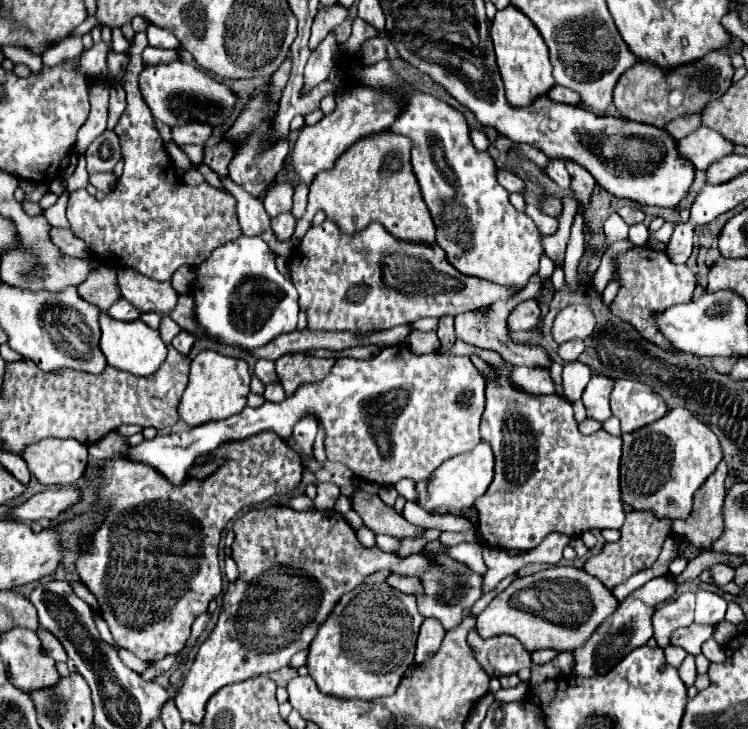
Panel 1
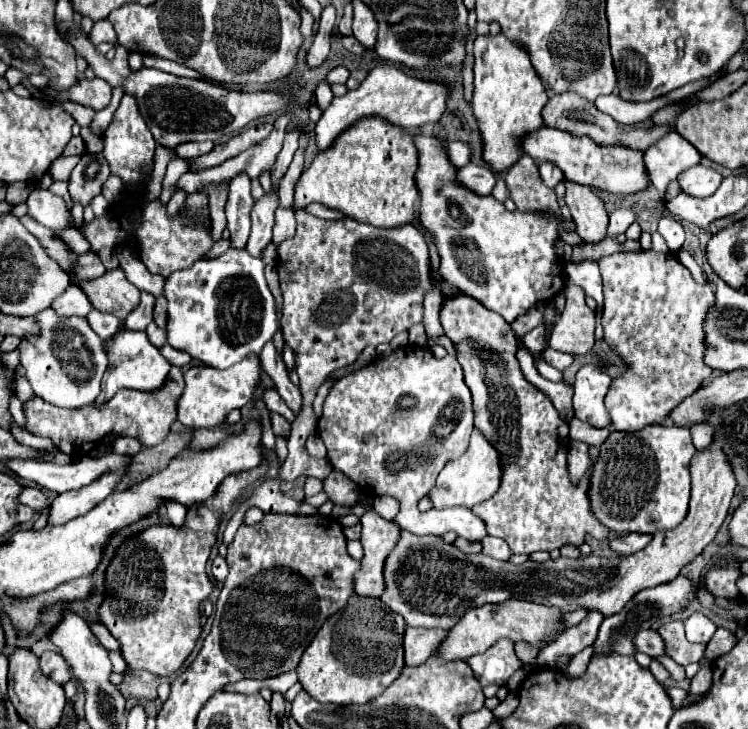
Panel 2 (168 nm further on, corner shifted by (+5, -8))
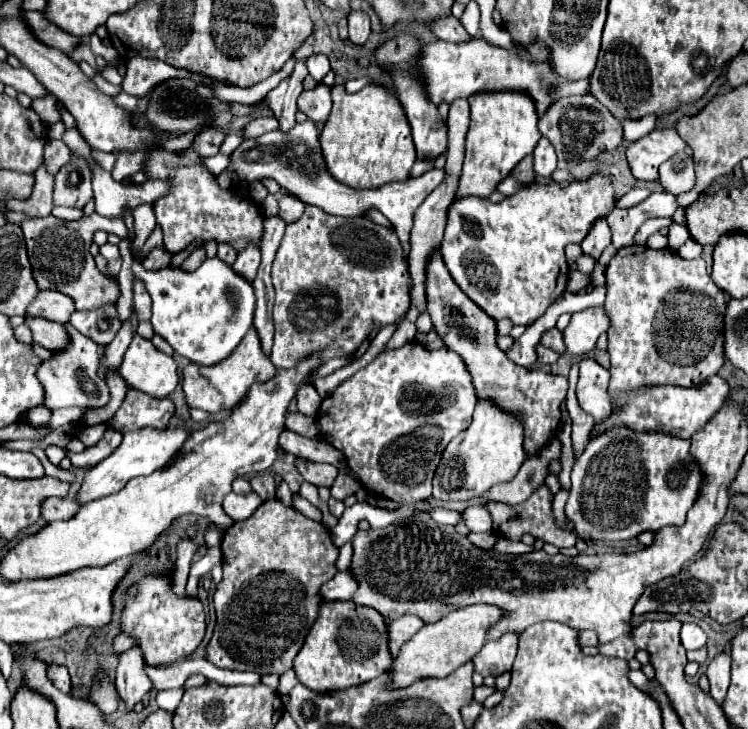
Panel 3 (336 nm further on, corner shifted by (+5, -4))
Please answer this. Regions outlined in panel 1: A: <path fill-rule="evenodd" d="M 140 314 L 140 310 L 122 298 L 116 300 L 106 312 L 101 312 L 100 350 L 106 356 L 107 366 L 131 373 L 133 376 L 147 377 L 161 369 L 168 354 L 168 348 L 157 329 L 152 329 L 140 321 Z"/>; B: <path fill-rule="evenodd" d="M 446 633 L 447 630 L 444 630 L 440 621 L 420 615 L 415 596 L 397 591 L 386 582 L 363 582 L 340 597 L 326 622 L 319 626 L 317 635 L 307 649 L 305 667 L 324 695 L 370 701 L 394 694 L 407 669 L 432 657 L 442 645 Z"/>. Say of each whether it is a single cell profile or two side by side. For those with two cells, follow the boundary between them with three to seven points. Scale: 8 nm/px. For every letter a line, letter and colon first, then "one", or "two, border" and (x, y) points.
A: two, border (105, 312), (118, 320), (138, 319)
B: two, border (424, 618), (419, 625), (419, 631), (415, 640), (415, 662)

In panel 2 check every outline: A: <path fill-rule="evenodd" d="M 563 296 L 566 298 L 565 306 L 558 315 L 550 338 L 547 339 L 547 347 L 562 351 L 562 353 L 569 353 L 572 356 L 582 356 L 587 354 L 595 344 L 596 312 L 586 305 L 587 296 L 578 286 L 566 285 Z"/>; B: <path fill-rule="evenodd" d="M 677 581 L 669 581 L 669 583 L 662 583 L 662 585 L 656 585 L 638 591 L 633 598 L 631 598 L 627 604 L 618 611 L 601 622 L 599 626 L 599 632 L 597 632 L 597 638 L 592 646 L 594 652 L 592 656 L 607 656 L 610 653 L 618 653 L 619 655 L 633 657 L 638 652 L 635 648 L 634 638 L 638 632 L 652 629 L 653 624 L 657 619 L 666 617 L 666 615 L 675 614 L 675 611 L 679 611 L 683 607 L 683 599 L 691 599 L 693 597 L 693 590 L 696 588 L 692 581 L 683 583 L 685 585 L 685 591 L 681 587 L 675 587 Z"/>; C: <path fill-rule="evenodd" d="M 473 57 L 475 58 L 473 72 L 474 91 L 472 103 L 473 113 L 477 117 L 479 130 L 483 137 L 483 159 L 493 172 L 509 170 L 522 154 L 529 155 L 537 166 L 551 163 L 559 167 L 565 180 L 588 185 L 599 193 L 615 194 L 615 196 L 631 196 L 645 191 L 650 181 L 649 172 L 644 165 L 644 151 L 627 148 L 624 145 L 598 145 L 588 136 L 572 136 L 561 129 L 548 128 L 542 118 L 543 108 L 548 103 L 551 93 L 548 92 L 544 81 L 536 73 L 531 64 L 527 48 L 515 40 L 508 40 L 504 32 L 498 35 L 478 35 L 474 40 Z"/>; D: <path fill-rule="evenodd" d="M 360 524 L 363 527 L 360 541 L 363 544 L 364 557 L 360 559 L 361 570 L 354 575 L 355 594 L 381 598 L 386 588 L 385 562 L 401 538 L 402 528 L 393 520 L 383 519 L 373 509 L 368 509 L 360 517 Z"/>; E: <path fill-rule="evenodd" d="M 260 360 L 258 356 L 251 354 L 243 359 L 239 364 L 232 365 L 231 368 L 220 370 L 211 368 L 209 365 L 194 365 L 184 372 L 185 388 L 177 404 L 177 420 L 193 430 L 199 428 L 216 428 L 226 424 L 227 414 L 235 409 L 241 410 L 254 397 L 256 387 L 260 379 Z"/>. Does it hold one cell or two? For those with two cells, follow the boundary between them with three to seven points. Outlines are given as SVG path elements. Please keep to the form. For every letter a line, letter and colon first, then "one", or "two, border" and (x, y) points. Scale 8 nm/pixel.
A: one
B: one
C: two, border (543, 125), (528, 132), (519, 140), (522, 153)
D: one
E: one

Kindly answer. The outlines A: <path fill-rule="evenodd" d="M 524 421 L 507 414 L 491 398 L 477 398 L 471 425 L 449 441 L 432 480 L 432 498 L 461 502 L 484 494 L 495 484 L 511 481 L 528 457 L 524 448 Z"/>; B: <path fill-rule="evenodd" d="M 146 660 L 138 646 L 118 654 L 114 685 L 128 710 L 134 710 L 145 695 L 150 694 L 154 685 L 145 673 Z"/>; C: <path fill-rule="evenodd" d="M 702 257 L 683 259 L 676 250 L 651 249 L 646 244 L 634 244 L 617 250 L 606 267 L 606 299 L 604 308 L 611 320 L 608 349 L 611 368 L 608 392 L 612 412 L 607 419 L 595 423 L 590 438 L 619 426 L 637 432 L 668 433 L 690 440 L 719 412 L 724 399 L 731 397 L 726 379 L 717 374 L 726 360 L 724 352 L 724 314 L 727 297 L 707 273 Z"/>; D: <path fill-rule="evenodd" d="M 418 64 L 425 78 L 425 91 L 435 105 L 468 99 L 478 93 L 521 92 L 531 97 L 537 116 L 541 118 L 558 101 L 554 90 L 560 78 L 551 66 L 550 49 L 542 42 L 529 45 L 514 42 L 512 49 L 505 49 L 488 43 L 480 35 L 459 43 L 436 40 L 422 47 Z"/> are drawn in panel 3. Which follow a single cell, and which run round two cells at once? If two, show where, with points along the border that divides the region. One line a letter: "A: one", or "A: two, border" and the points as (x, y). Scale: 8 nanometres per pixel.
A: one
B: one
C: two, border (716, 375), (711, 376), (697, 386), (646, 384), (632, 390), (614, 390), (611, 393)
D: one

